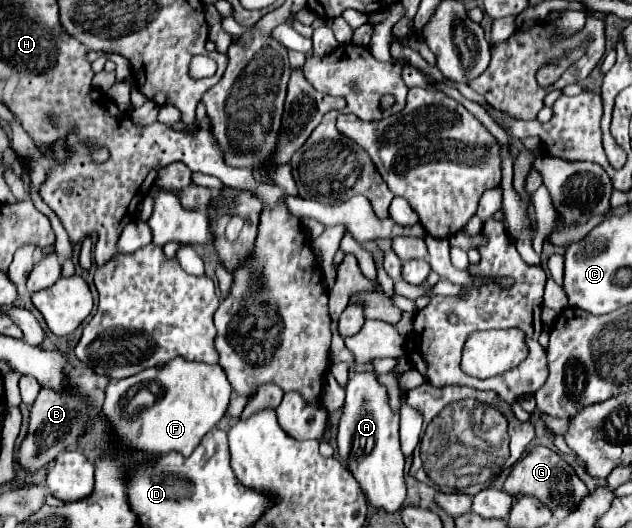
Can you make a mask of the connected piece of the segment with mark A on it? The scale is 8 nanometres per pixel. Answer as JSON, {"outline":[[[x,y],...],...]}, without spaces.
{"outline":[[[358,372],[346,386],[346,402],[338,422],[338,454],[348,460],[348,470],[358,480],[366,500],[386,512],[400,510],[406,498],[404,454],[398,436],[400,416],[388,404],[388,390],[372,372]]]}

